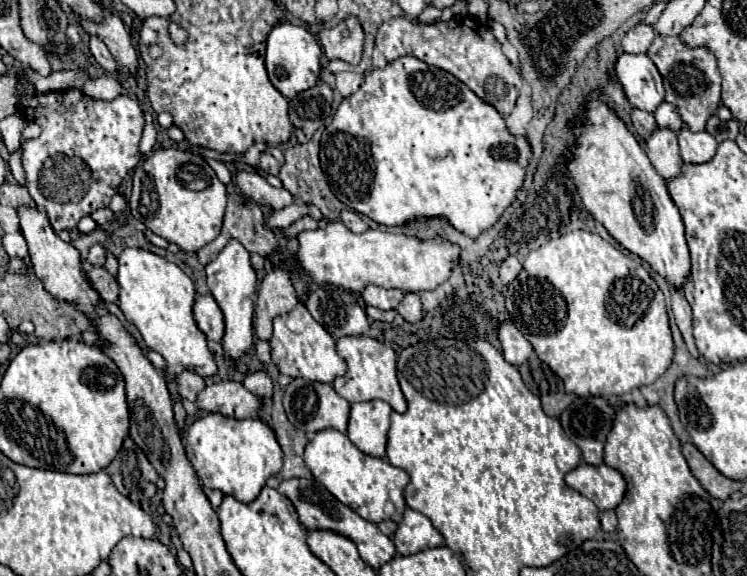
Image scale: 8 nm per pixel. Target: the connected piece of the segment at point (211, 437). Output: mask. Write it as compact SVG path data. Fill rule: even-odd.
M206 414L188 426L184 448L204 488L220 490L240 502L252 502L266 480L282 470L280 444L262 420L232 420L222 414Z

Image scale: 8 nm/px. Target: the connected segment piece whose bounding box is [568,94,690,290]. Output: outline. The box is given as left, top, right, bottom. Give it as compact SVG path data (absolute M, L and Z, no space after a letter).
M596 94L590 98L582 120L586 120L586 124L572 124L578 146L568 160L568 172L584 208L622 248L646 260L672 288L682 290L690 278L690 254L680 212L666 192L664 178L650 164L642 144L628 132L618 116L596 98Z

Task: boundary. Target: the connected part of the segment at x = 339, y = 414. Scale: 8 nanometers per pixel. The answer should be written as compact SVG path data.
M294 378L284 392L284 410L288 420L306 434L316 434L324 428L336 428L338 432L348 430L348 418L350 418L350 404L340 398L330 384L322 382L310 382L304 378Z

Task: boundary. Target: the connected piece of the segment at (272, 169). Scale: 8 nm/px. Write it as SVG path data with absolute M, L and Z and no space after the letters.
M262 154L260 156L260 168L264 170L264 172L268 172L268 174L274 174L274 176L278 176L278 170L280 170L280 164L272 158L272 156L268 156L268 154Z

